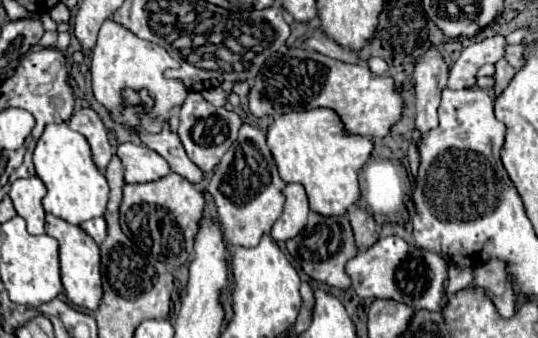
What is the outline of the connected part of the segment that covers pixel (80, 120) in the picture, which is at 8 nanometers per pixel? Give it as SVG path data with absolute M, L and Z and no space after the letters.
M82 108L72 114L68 126L88 140L94 154L94 164L104 172L110 158L114 156L114 150L108 142L108 130L100 120L100 116L92 108Z

